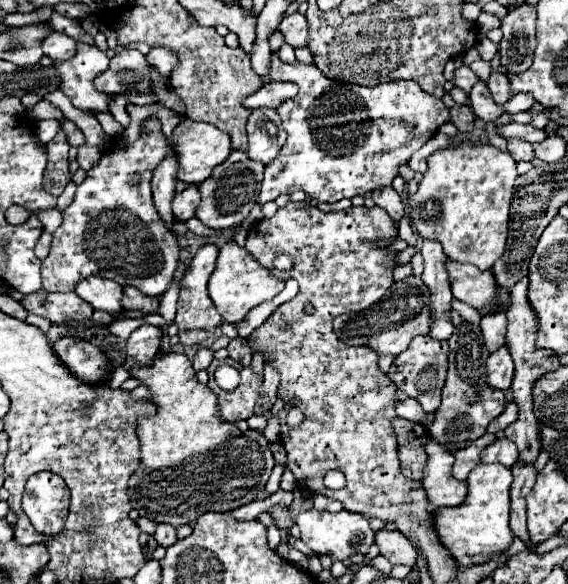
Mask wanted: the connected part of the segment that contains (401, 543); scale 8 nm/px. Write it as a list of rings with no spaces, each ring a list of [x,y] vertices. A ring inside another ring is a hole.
[[[380,530],[376,532],[376,544],[380,546],[380,554],[384,558],[388,558],[392,564],[404,564],[404,566],[416,566],[416,558],[418,558],[418,550],[410,544],[410,540],[394,530]]]

